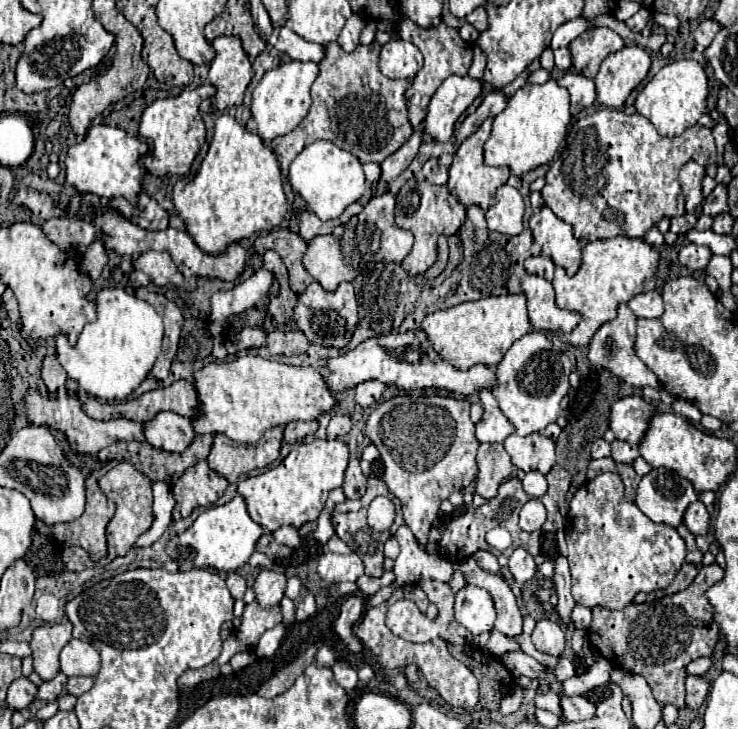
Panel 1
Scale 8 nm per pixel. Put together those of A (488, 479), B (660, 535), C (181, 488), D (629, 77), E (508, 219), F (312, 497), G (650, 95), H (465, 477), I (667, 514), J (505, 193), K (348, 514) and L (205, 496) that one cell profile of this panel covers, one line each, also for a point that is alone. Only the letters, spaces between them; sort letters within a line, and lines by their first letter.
A
B
C L
D
E J
F
G
H
I
K

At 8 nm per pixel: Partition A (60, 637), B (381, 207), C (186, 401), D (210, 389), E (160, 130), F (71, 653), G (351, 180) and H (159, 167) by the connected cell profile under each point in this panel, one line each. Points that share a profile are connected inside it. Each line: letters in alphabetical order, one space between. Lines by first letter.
A
B
C
D
E H
F
G

